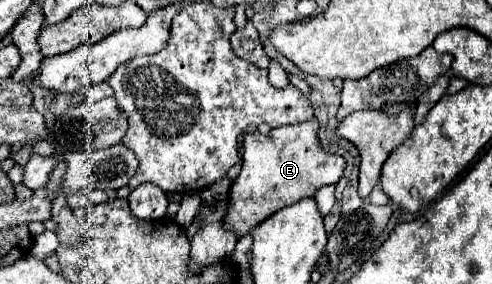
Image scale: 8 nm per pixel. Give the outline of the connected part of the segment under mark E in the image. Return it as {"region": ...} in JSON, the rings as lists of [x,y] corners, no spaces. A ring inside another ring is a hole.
{"region":[[[314,118],[300,124],[272,128],[268,134],[252,132],[244,136],[244,164],[240,176],[230,188],[230,212],[226,216],[226,228],[238,232],[238,238],[248,234],[250,228],[272,216],[276,210],[314,196],[318,188],[336,184],[340,180],[346,168],[346,160],[322,148],[318,128],[320,122]]]}

